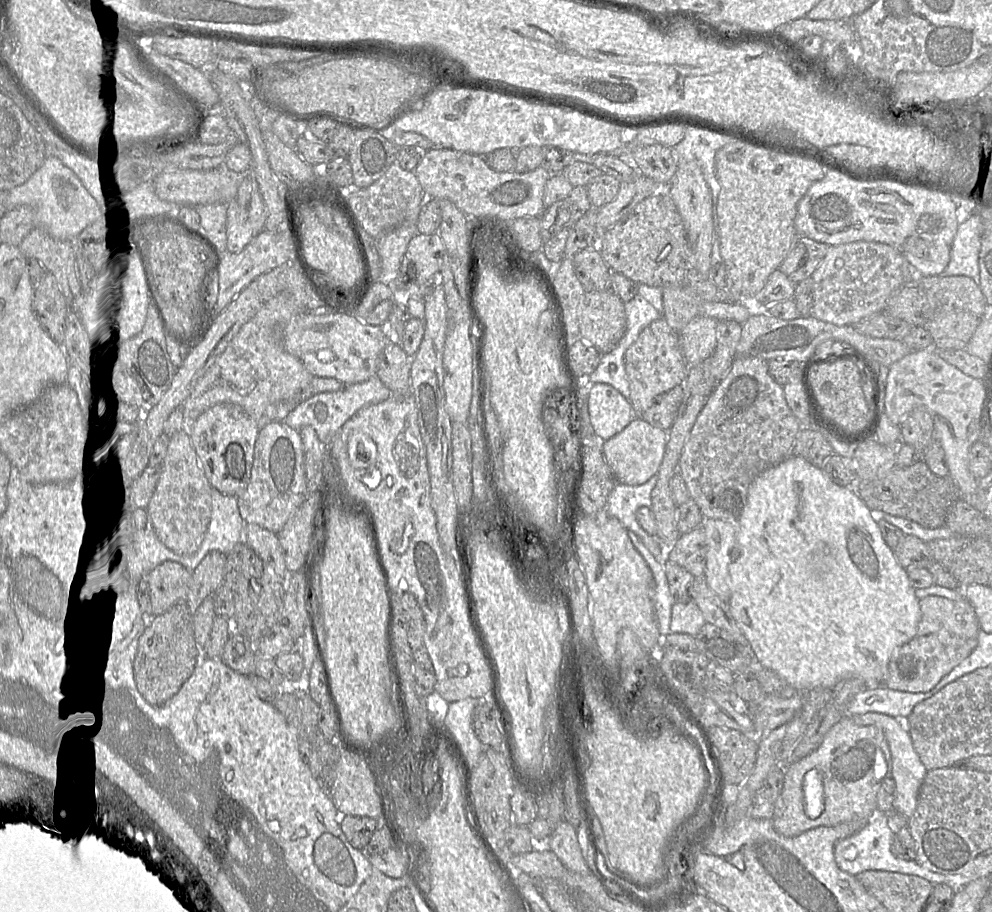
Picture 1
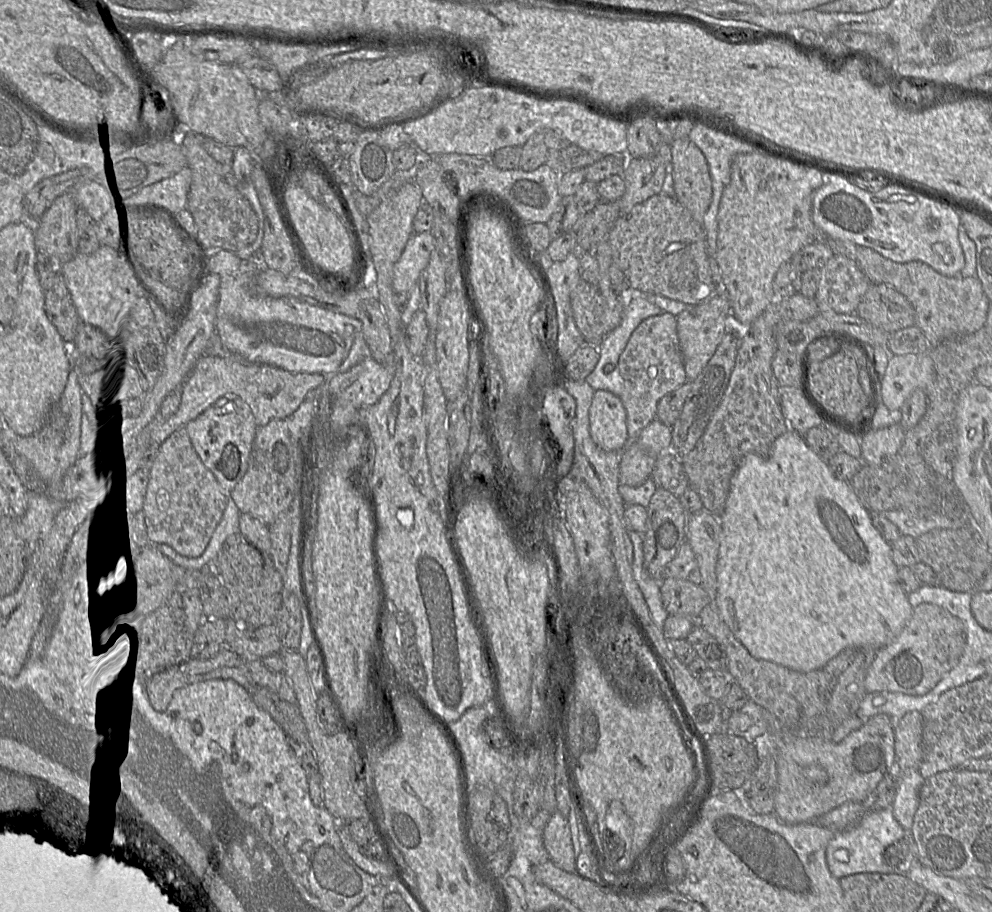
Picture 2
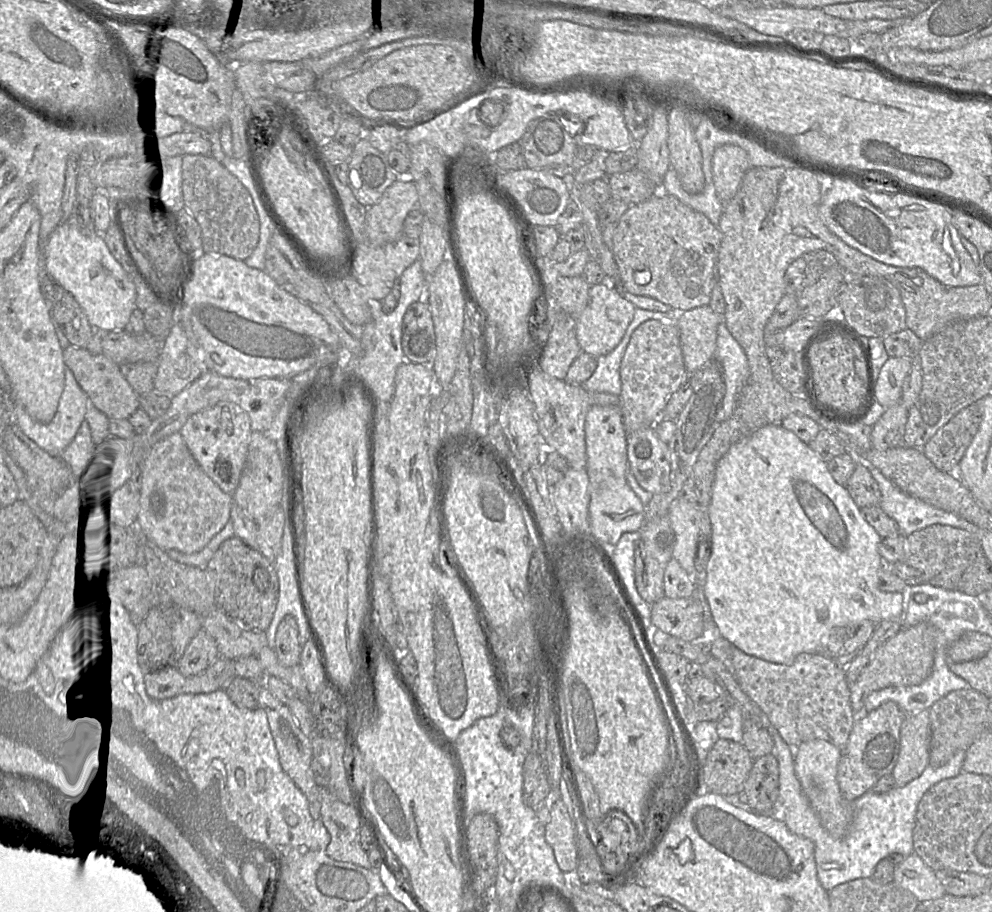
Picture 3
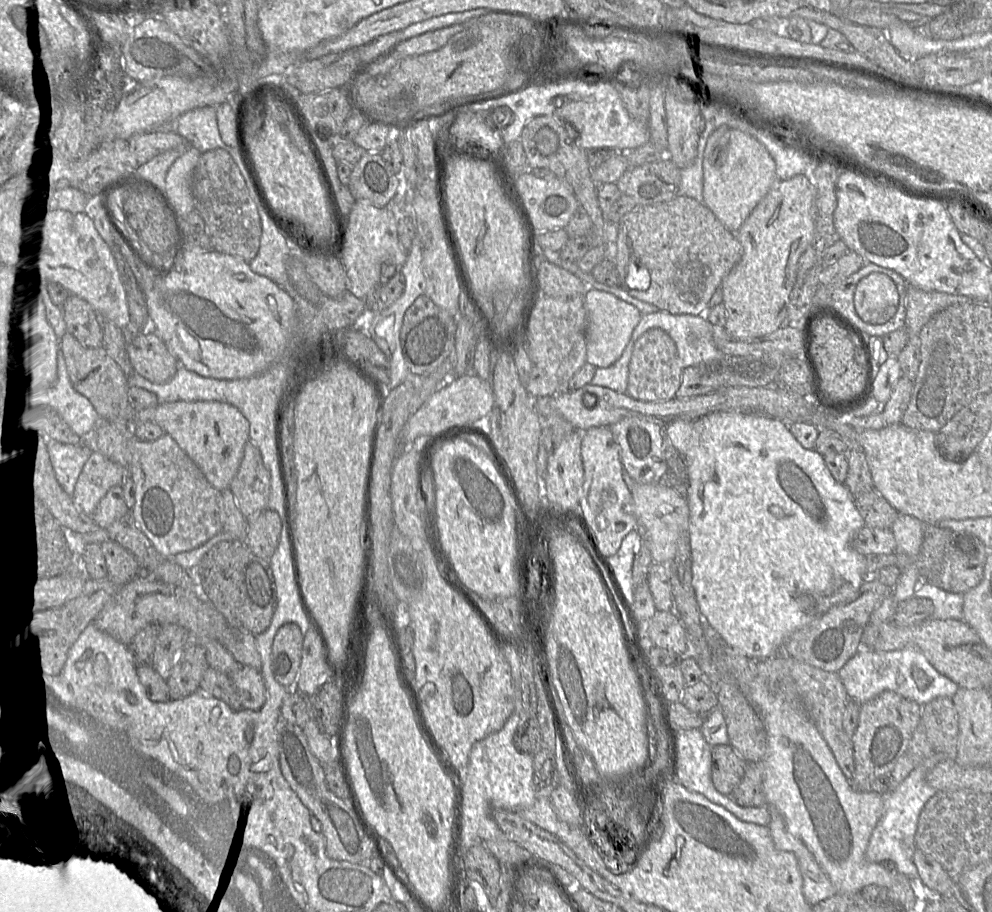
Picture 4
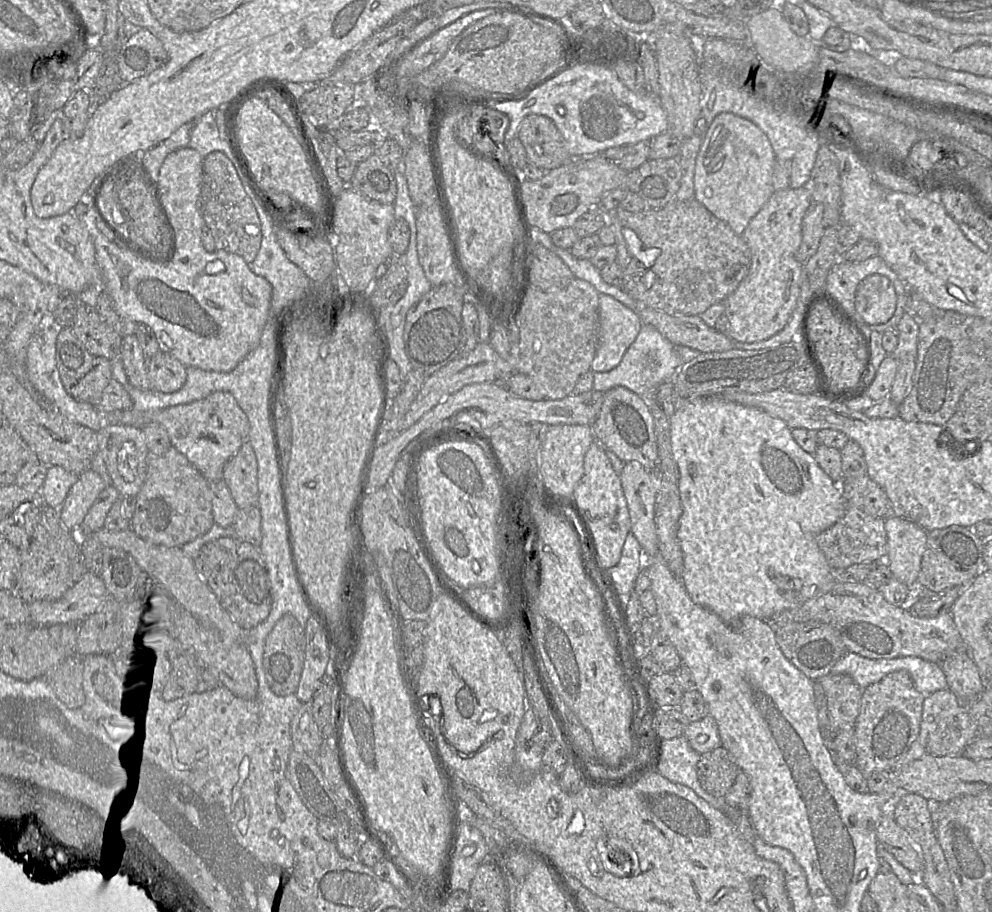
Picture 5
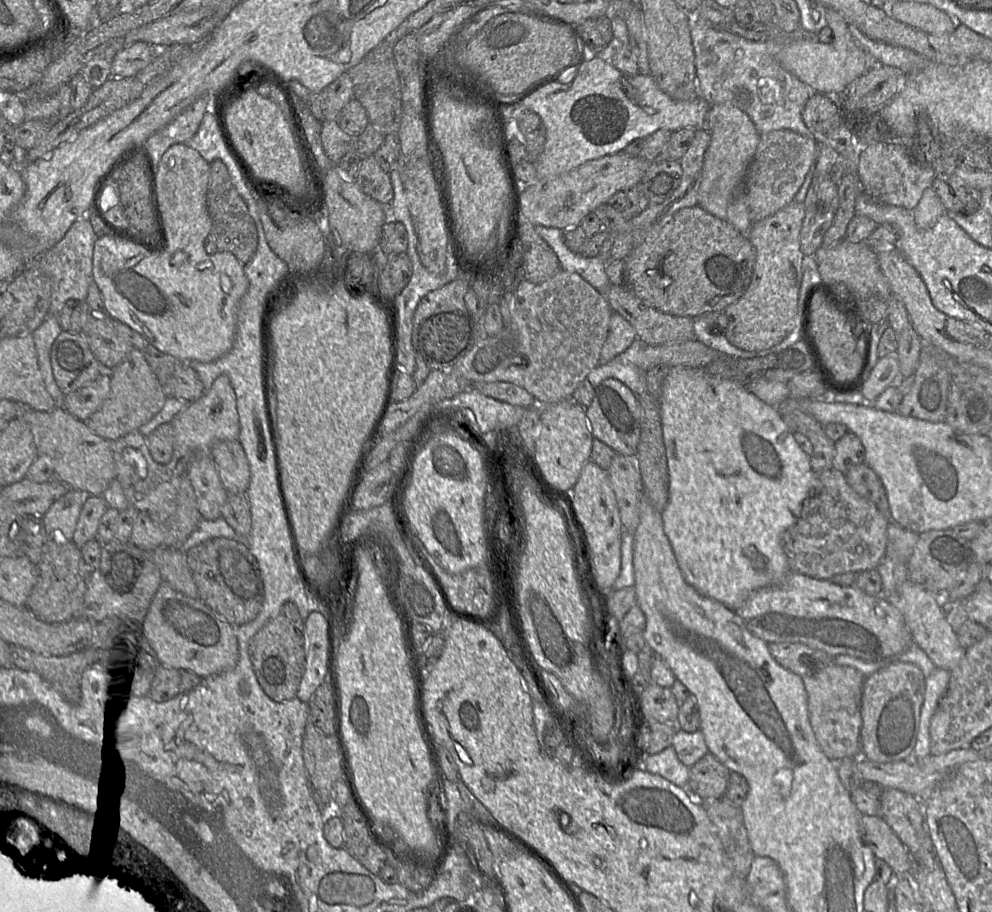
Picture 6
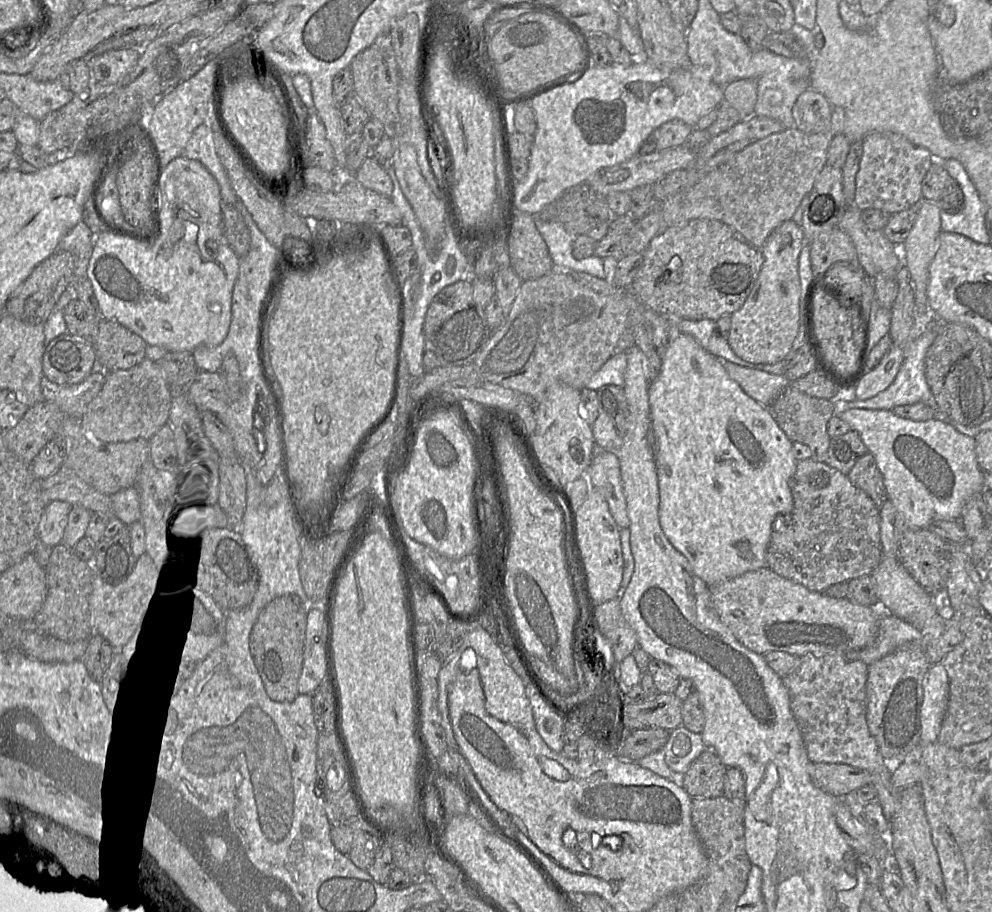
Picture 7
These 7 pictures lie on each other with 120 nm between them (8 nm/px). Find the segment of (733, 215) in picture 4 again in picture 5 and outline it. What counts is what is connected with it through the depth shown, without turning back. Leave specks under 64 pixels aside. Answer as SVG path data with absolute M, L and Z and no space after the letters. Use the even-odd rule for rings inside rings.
M732 113L718 114L702 135L694 175L695 199L742 235L751 219L773 194L776 155L765 133Z

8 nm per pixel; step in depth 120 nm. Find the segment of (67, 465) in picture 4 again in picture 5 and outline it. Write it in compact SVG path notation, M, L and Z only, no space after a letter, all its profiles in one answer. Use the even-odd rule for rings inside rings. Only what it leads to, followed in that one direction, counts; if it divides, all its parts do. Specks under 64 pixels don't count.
M47 466L46 478L41 489L44 505L60 508L78 476L60 466Z

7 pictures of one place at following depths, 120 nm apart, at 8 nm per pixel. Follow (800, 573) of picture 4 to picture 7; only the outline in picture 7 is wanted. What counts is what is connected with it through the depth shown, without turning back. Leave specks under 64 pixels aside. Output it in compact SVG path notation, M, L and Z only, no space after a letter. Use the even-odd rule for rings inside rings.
M681 332L674 334L666 347L660 372L650 383L648 399L651 428L654 433L654 460L659 489L658 516L666 538L687 559L693 573L707 585L714 585L746 572L766 568L766 550L771 537L773 521L777 515L790 513L793 509L790 479L795 473L798 462L792 452L793 443L773 419L768 407L762 406L749 397L729 377L716 356L706 351L691 335Z

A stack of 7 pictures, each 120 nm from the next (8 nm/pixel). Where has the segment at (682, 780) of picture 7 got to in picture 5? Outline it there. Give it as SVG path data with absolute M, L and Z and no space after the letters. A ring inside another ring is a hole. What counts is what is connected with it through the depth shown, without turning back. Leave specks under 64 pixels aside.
M722 746L702 754L696 770L701 787L707 793L720 798L724 798L741 771Z

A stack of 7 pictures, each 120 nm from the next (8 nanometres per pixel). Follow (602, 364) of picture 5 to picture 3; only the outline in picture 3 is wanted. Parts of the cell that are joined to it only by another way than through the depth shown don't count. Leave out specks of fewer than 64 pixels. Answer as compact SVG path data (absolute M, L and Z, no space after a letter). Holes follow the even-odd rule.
M609 283L590 285L589 302L575 319L575 335L581 350L595 357L611 352L622 340L635 309L635 305L618 294Z

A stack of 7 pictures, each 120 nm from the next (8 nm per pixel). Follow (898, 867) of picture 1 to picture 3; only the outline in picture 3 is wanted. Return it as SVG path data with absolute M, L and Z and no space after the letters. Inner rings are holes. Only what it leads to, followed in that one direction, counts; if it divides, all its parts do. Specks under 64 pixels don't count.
M762 710L759 722L773 739L774 747L771 754L776 758L779 769L778 797L773 805L775 811L772 819L784 822L791 833L814 843L817 878L826 891L852 880L872 877L877 864L891 854L898 853L906 857L912 854L914 852L913 830L919 802L932 786L941 780L960 774L965 758L965 751L958 751L943 766L933 767L929 764L919 777L905 786L895 786L881 794L873 791L863 794L852 802L853 816L846 835L842 838L834 838L822 826L802 791L794 770L794 748L783 740Z

